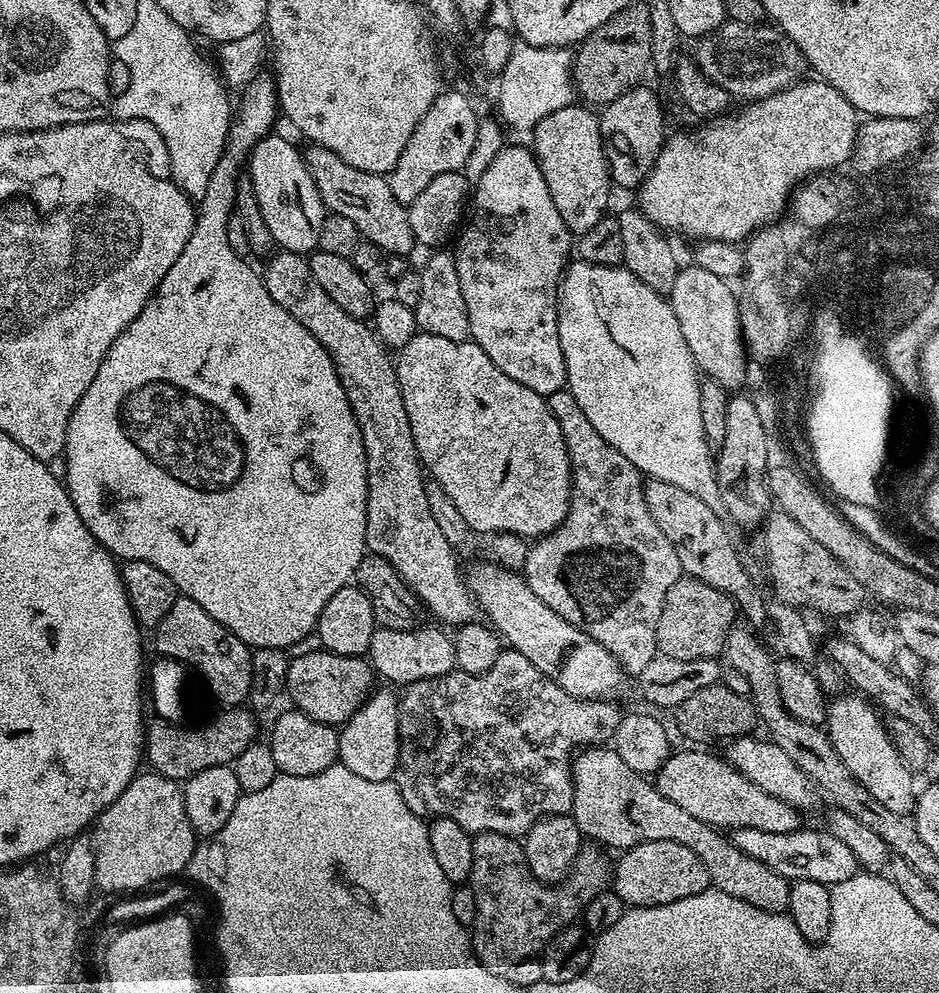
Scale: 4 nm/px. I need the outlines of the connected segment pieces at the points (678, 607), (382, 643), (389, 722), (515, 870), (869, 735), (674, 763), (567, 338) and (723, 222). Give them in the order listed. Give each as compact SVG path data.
M682 578L670 586L662 614L658 618L656 651L670 658L706 658L711 660L725 651L728 632L734 627L732 619L738 616L735 600L722 590L714 590L701 580Z
M421 626L414 630L390 630L377 627L375 634L370 638L370 646L366 653L375 675L385 676L386 679L400 684L399 686L407 686L419 680L444 676L447 672L453 671L456 668L456 659L452 636L444 633L447 631L443 627L428 627Z
M373 691L372 695L339 729L339 763L350 774L366 778L370 782L391 781L400 767L400 705L397 693Z
M478 832L472 836L472 873L467 883L474 890L474 902L478 905L476 922L470 929L472 950L485 968L499 969L499 964L516 964L527 956L535 957L557 936L563 928L569 927L572 920L583 913L584 907L592 898L602 894L613 879L613 865L608 862L609 853L600 846L581 847L572 871L557 884L543 884L530 870L524 857L524 845L517 837L497 832Z
M840 694L826 708L826 731L828 738L849 767L850 773L880 802L886 809L911 813L916 807L917 793L912 792L913 769L904 765L904 760L894 746L889 729L880 725L881 713L864 696Z
M673 751L654 773L654 783L662 798L670 798L670 802L682 806L682 810L694 814L694 818L702 818L702 822L721 830L753 828L770 834L786 834L802 824L797 809L782 802L782 798L774 798L774 794L766 794L762 786L754 786L754 782L729 764L723 755Z
M579 258L573 259L564 269L564 278L560 281L560 301L558 302L558 342L562 342L564 369L568 375L567 391L572 393L574 402L582 406L582 414L602 434L602 438L618 454L625 456L632 465L648 480L670 482L670 486L678 486L678 490L687 490L694 498L702 498L702 502L713 506L720 504L720 491L716 481L716 466L713 453L706 438L706 430L702 426L702 402L700 401L700 381L696 360L690 354L690 346L686 346L686 338L682 338L682 326L678 326L678 314L674 314L672 301L667 295L650 290L642 278L638 278L629 268L623 266L602 266L591 264Z
M801 78L780 92L745 103L737 112L732 110L709 119L693 132L676 132L673 136L671 133L648 176L639 184L639 211L669 233L696 236L697 241L721 240L732 244L747 241L759 228L779 221L804 181L831 173L836 170L832 168L851 161L856 141L856 107L846 102L846 98L842 98L826 80L808 79Z

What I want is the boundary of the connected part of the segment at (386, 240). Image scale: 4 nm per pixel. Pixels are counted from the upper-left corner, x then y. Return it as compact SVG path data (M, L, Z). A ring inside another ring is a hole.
M309 143L307 147L303 149L302 155L318 186L325 209L329 213L342 214L342 218L354 222L361 237L379 248L381 253L411 257L412 247L416 248L418 243L410 228L408 209L405 201L394 198L394 190L390 190L387 179L381 173L358 170L358 166L342 162L342 158L338 158L334 150L326 150L326 146Z

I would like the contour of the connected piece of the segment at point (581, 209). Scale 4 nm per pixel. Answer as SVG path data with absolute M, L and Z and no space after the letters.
M572 103L564 109L554 110L542 118L530 132L530 147L540 163L542 178L546 178L546 187L550 189L550 198L554 198L554 206L558 206L558 214L562 214L562 222L566 222L569 232L579 234L590 230L609 211L608 199L614 193L612 176L608 172L608 159L604 153L604 143L600 137L600 117L591 107L579 108L579 103Z

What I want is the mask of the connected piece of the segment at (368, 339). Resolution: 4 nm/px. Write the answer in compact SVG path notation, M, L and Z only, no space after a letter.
M273 251L267 259L268 264L262 268L262 279L270 298L290 314L330 354L335 379L338 381L339 391L346 394L350 402L350 410L360 427L362 434L362 446L366 454L366 482L368 483L368 497L366 498L366 548L373 556L386 558L394 570L414 590L414 594L420 599L426 609L427 615L432 616L433 621L441 625L459 626L470 624L477 619L478 605L467 587L467 581L463 573L458 572L458 553L452 547L452 543L442 534L434 514L430 512L430 504L426 499L425 483L422 474L420 455L416 452L414 434L410 426L410 418L406 418L406 402L402 402L402 390L398 386L398 374L396 373L396 360L390 355L389 349L382 343L379 335L365 321L354 318L318 286L314 274L310 274L308 256L298 252Z

